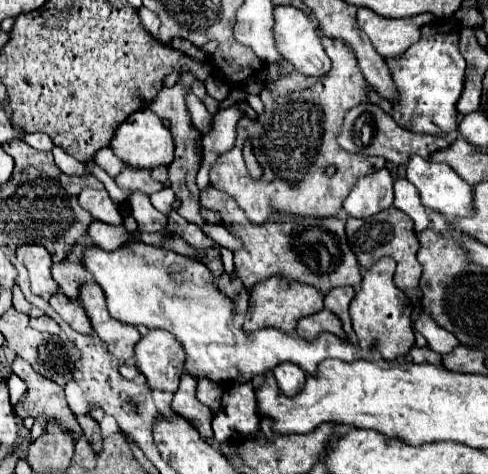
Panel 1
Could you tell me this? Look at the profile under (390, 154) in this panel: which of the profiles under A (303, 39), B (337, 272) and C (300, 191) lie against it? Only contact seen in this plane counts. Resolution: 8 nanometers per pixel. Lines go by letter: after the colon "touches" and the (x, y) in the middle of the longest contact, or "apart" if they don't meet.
A: apart
B: apart
C: touches (350, 151)

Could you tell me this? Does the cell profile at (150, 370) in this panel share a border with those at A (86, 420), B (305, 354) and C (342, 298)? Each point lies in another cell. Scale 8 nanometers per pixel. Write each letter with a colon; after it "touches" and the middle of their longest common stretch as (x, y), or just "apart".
A: apart
B: touches (176, 342)
C: apart

